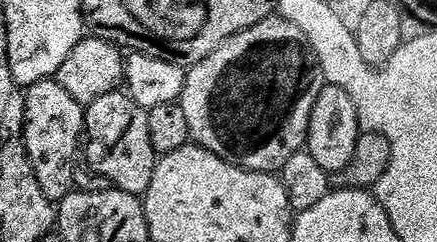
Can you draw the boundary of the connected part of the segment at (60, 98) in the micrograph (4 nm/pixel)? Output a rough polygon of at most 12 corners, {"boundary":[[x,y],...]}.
{"boundary":[[54,79],[25,91],[23,144],[45,198],[70,195],[84,104]]}

